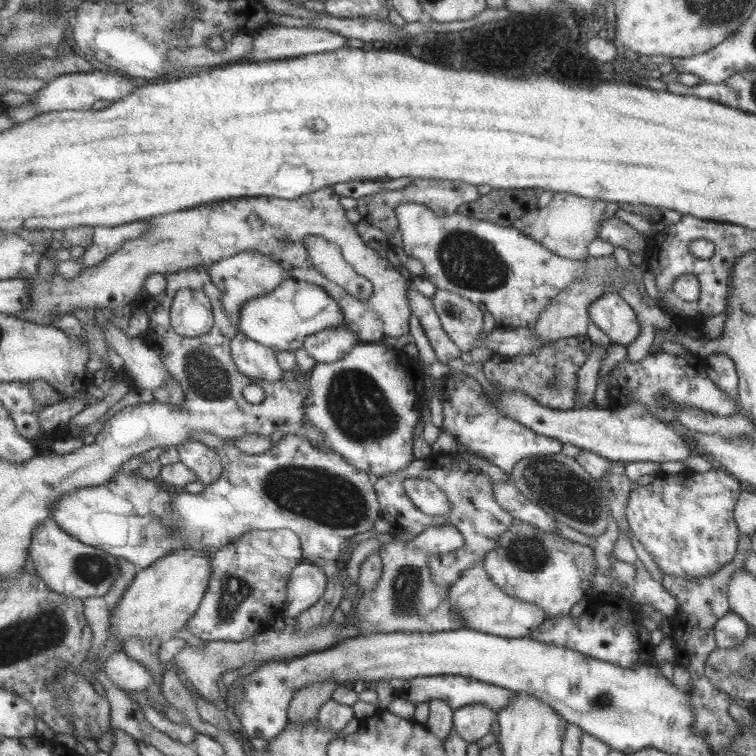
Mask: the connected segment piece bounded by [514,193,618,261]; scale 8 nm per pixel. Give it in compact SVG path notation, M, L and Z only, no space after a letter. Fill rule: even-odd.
M554 193L548 205L537 206L536 210L518 218L514 226L525 236L548 248L548 251L553 254L572 260L586 261L589 257L590 242L599 238L602 220L613 219L616 216L616 210L618 210L618 203L600 199L592 200L570 193Z

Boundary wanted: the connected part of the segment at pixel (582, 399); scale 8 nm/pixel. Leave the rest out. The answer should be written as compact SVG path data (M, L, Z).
M594 345L592 352L588 355L588 359L583 366L578 370L578 381L576 389L576 403L578 408L587 406L591 403L593 405L594 392L597 389L598 374L600 374L600 367L604 358L606 358L606 349L601 345Z

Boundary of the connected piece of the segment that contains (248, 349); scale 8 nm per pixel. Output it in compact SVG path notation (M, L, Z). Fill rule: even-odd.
M242 330L234 339L233 355L238 368L252 379L276 383L284 378L285 368L280 364L278 350L250 338Z

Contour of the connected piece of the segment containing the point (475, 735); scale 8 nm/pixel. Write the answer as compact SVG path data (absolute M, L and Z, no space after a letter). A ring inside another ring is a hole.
M466 704L453 713L453 729L465 742L482 740L492 728L493 711L484 704Z

